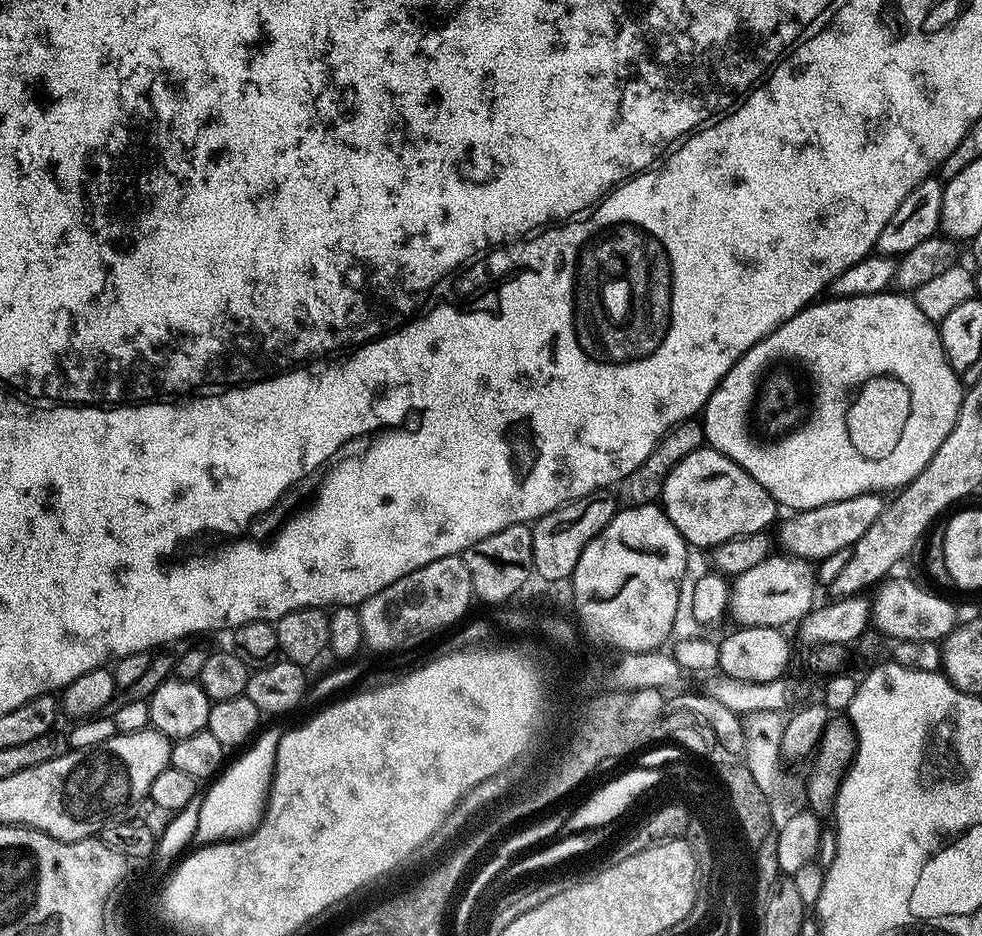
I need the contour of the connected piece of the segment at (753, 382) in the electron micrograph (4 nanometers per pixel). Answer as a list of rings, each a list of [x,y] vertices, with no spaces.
[[[885,290],[876,296],[827,299],[809,304],[794,318],[787,320],[782,327],[775,328],[765,340],[759,340],[728,371],[726,378],[722,378],[702,413],[705,441],[711,447],[717,448],[726,458],[742,466],[742,470],[746,470],[746,474],[750,474],[754,482],[761,484],[777,505],[784,507],[785,504],[788,510],[798,512],[826,506],[830,502],[842,502],[855,496],[888,494],[909,484],[915,476],[922,474],[930,458],[934,458],[938,446],[942,446],[950,430],[954,430],[966,391],[965,385],[960,385],[961,377],[952,369],[946,358],[940,341],[939,327],[933,320],[926,318],[922,310],[918,310],[916,301],[911,295]]]

